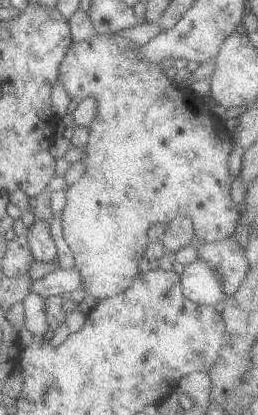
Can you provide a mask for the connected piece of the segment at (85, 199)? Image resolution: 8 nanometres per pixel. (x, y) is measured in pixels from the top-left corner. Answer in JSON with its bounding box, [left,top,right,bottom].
[56,32,239,301]

